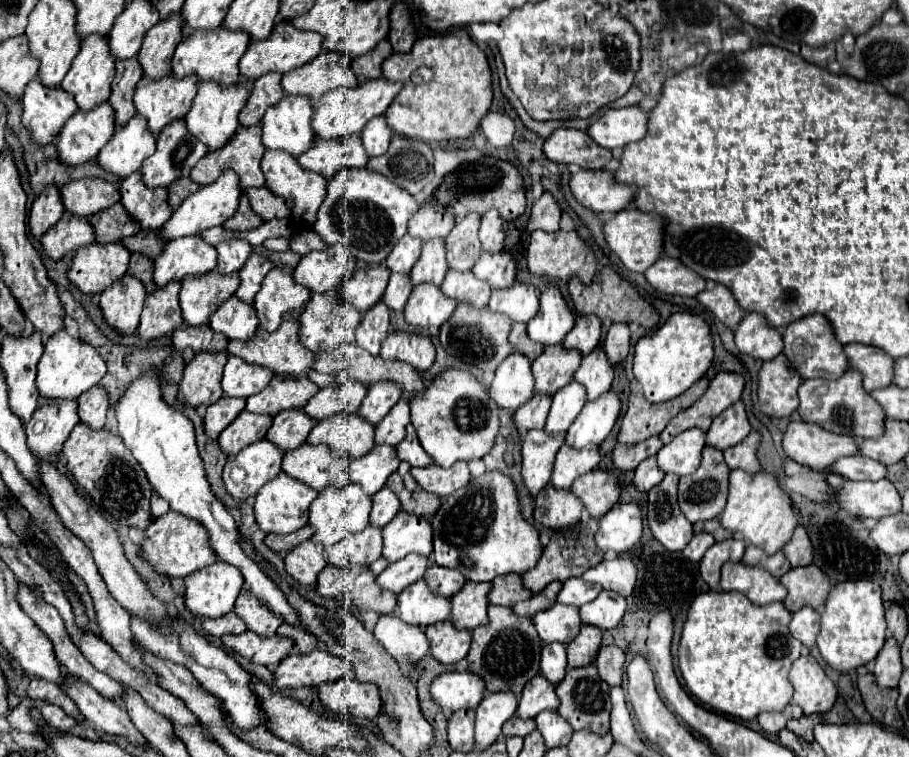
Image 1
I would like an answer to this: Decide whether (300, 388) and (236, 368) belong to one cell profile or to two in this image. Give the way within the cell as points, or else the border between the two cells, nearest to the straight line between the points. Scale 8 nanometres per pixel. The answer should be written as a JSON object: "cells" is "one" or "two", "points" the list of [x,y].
{"cells":"two","points":[[246,398],[251,397],[252,395],[257,395],[258,393],[260,393],[260,391],[263,391],[266,387],[268,387],[270,381],[275,376]]}

